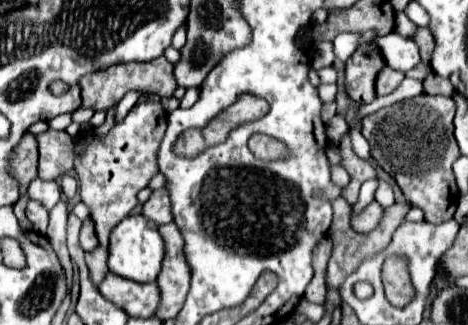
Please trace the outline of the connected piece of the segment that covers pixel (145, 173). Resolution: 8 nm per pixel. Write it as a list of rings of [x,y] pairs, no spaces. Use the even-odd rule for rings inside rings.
[[[140,100],[120,124],[116,124],[106,136],[96,134],[96,130],[80,132],[78,142],[84,146],[74,152],[74,172],[78,176],[78,200],[84,202],[90,210],[90,218],[94,222],[98,234],[98,248],[86,254],[86,264],[90,268],[92,282],[98,284],[108,266],[108,246],[112,228],[122,222],[132,208],[138,204],[138,192],[150,184],[150,180],[158,174],[158,148],[162,136],[166,132],[168,114],[156,100]]]

